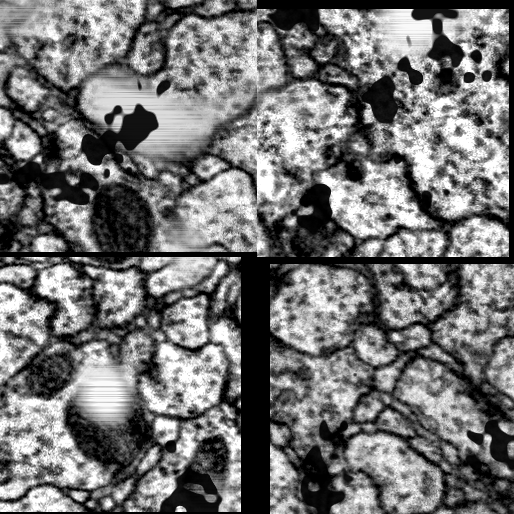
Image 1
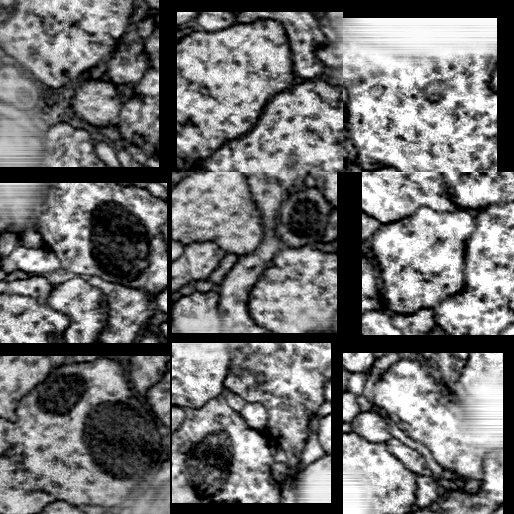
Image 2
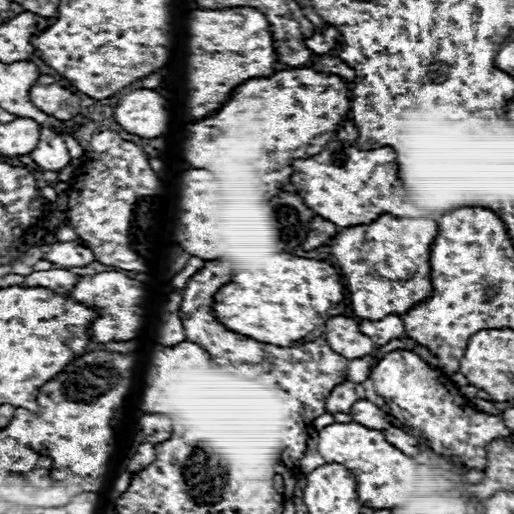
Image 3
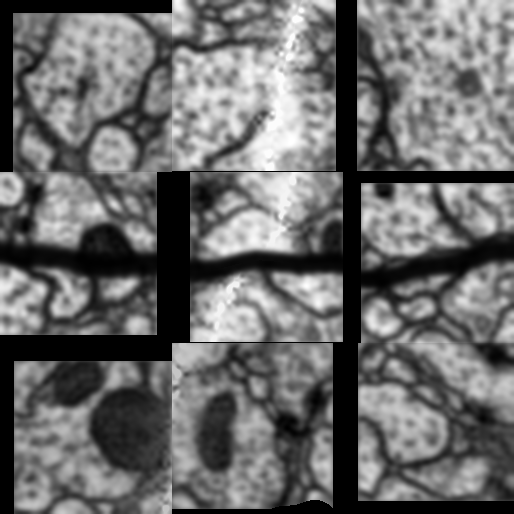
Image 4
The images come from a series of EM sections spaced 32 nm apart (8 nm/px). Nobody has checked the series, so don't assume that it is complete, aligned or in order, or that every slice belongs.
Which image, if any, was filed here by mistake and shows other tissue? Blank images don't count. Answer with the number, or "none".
none

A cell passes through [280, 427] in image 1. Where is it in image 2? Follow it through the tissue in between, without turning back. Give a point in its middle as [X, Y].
[256, 415]

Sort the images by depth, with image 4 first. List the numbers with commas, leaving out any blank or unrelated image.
4, 1, 3, 2

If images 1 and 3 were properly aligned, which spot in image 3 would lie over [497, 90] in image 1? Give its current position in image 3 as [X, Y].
[490, 79]

